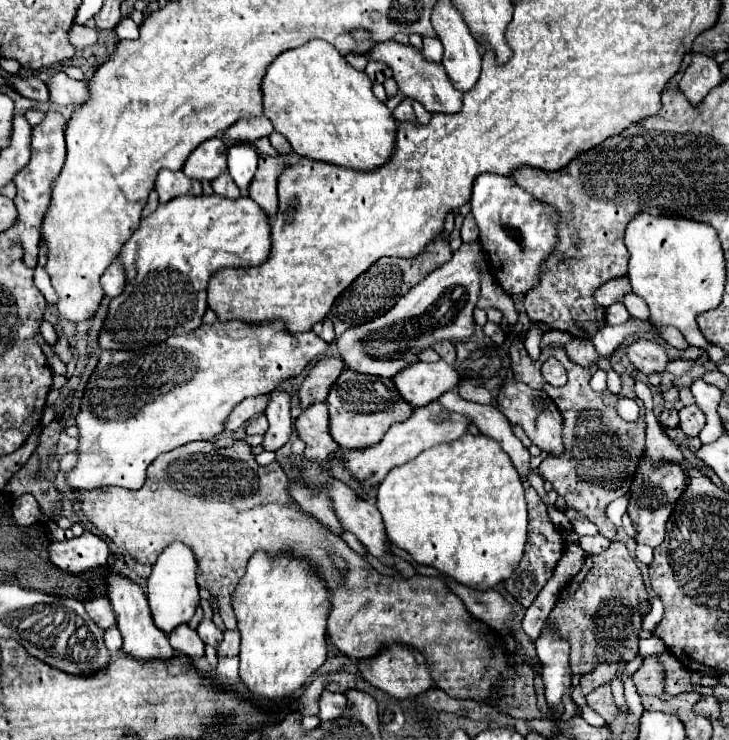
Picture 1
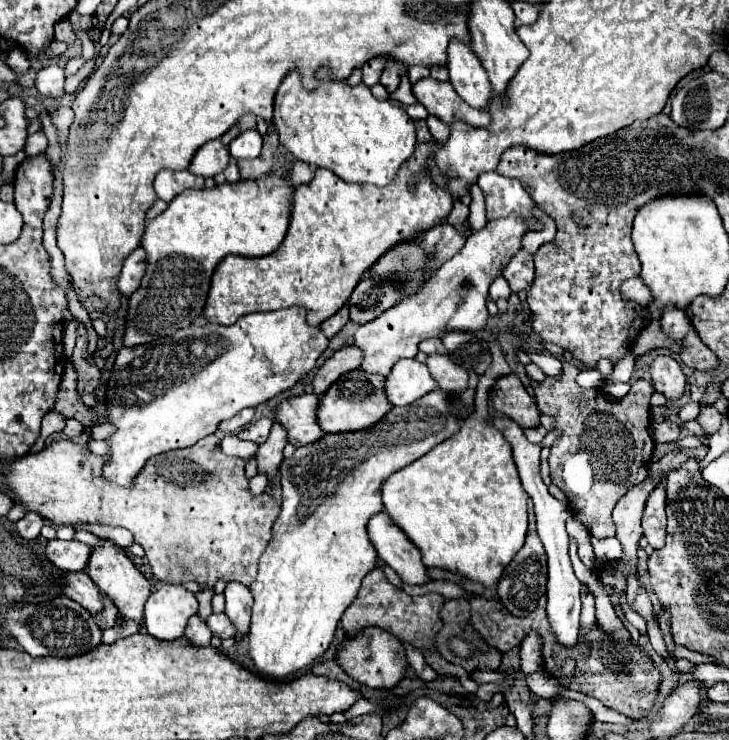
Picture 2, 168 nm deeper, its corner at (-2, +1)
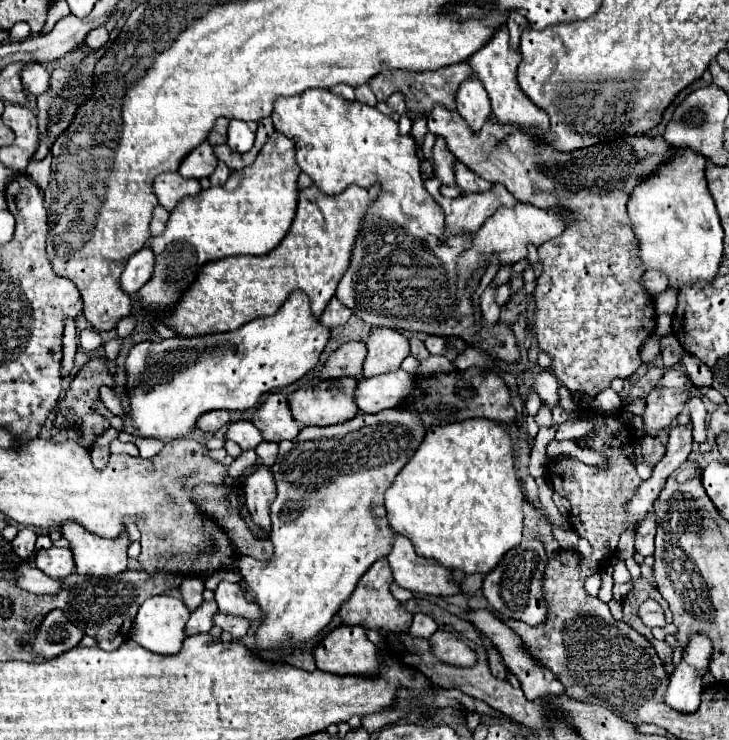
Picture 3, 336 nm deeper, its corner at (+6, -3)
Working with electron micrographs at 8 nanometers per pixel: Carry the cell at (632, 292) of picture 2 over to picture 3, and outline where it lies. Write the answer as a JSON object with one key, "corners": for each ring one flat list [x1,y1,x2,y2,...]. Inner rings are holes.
{"corners":[[646,270,644,276,642,276,642,284,656,298,662,290,668,288,668,278,666,278,666,274,662,270]]}

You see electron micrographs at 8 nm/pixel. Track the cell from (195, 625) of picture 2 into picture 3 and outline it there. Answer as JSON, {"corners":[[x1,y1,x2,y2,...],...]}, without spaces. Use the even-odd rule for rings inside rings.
{"corners":[[204,600,198,610,192,612,188,624,186,624,186,634,200,634,200,632,210,632,214,626,214,614,218,612,218,604,214,600]]}

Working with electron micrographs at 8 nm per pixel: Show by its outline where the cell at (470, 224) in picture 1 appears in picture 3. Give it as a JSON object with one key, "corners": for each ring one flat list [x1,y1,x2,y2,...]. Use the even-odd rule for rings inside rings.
{"corners":[[436,138,436,144,434,144,434,162,436,162,436,176,442,180,442,184,456,186,454,170,452,170,454,156,448,154,446,144,444,144,442,138]]}

